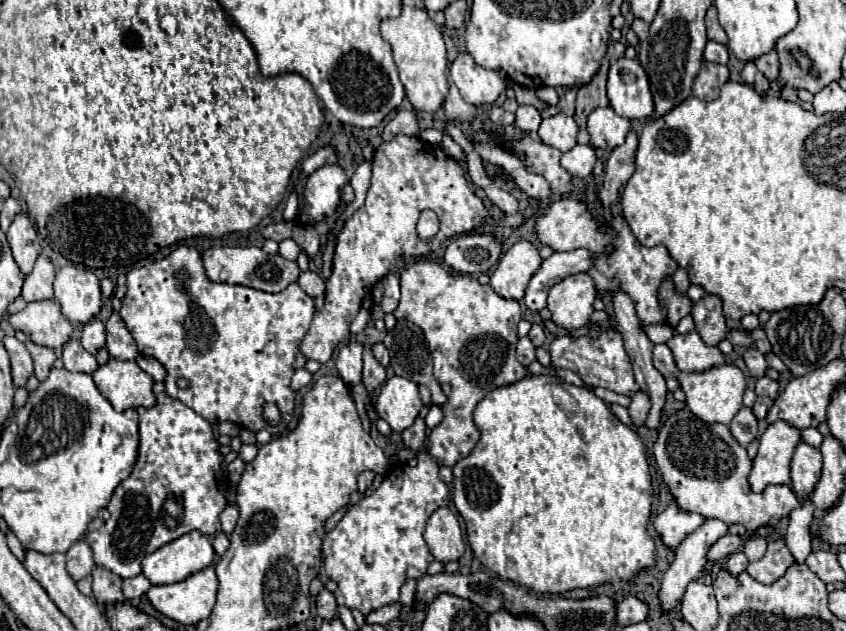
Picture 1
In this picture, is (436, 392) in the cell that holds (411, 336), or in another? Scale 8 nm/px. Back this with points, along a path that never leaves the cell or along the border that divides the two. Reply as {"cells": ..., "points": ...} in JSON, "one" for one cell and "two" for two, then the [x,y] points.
{"cells":"one","points":[[425,364]]}

